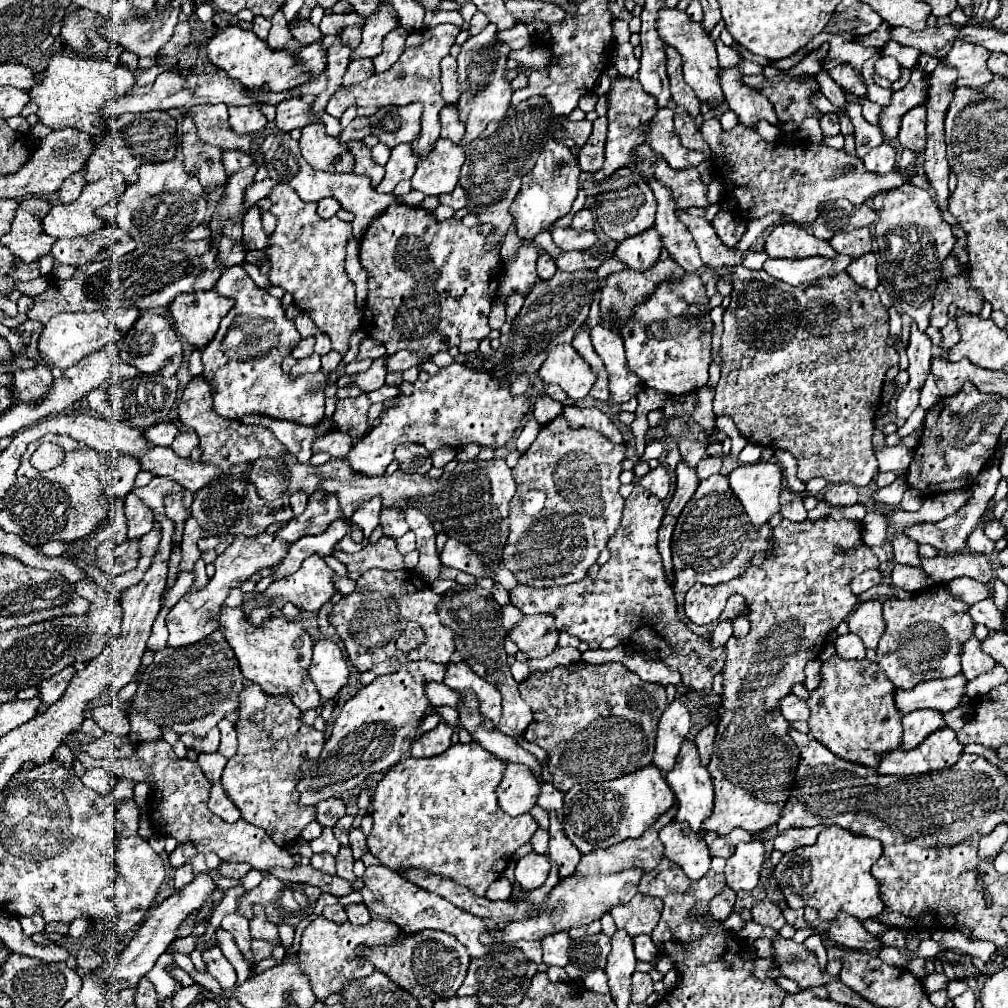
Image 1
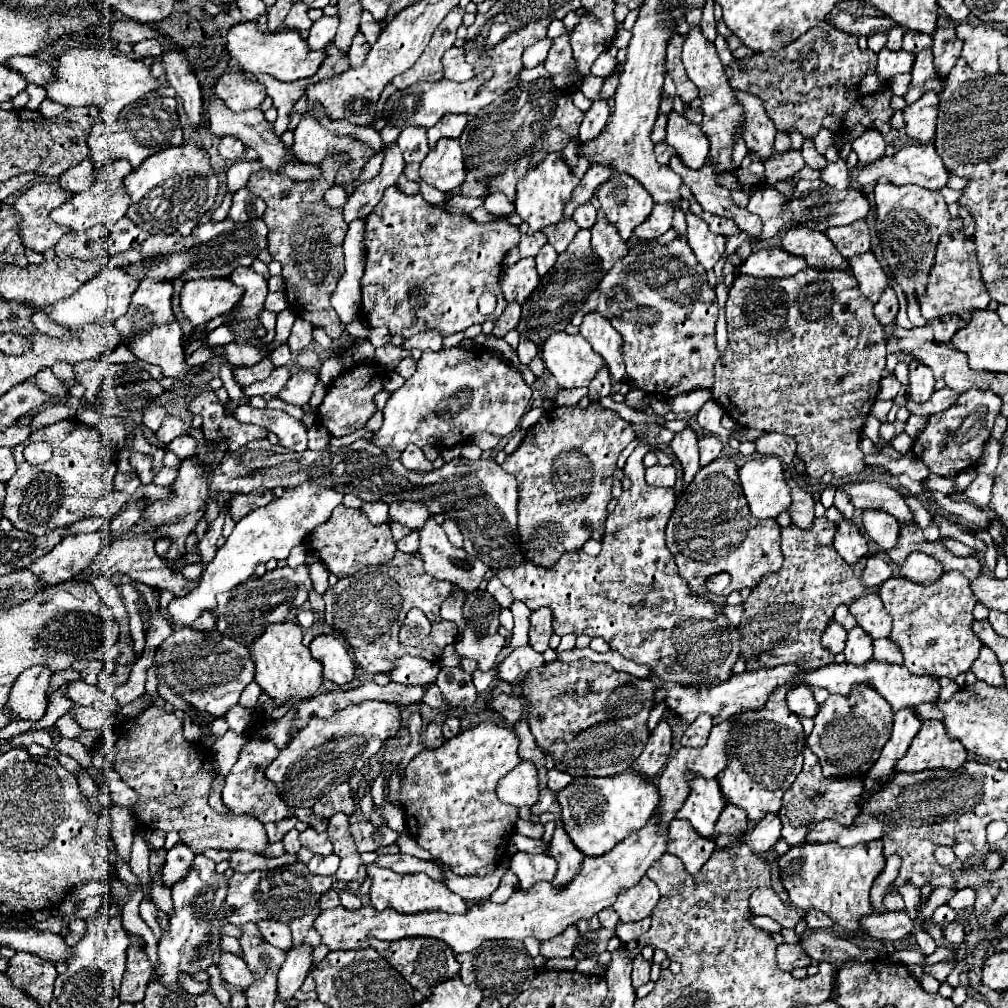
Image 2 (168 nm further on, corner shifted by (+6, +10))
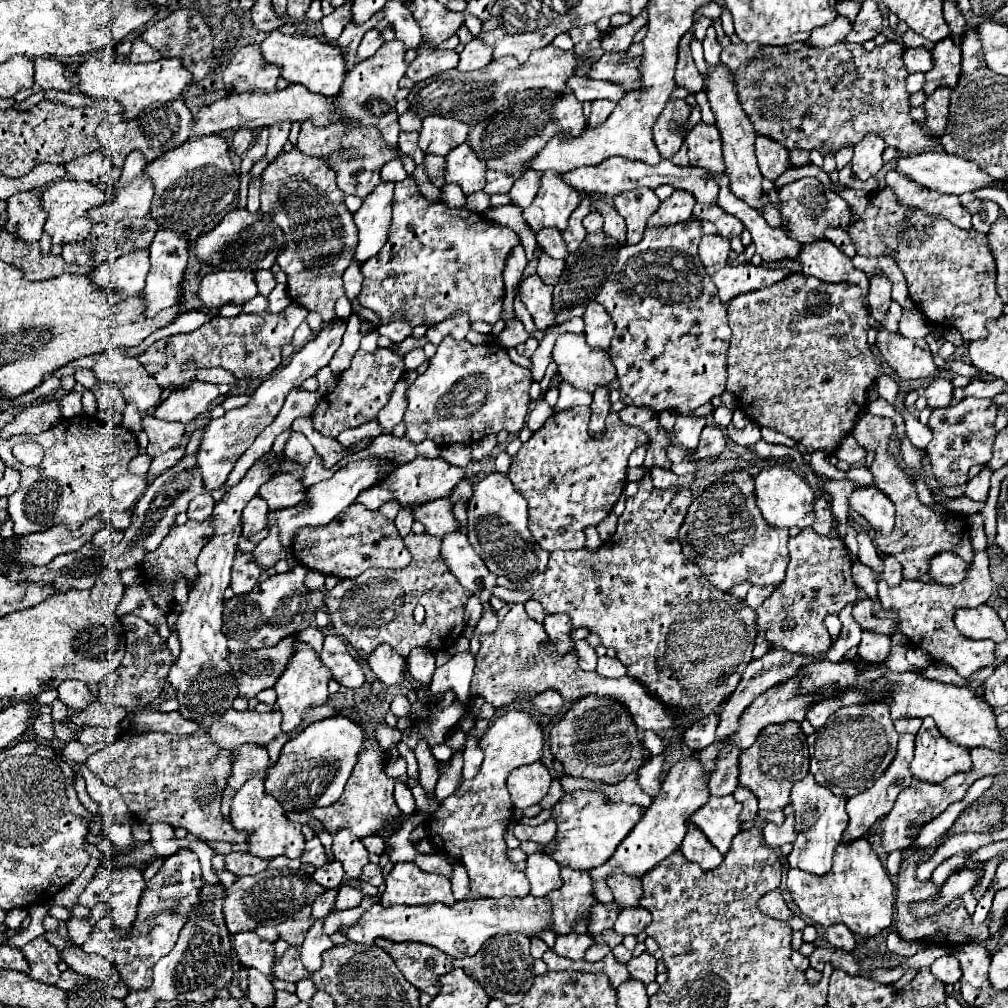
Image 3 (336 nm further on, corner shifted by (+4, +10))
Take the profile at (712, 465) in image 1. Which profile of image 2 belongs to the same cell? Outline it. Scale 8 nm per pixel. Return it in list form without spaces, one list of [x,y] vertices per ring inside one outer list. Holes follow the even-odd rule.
[[[716,435],[700,437],[700,465],[708,465],[722,453],[722,441]]]

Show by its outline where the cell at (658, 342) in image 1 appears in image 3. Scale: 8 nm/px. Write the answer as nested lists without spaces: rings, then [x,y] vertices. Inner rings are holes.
[[[688,219],[670,227],[646,229],[640,243],[624,245],[618,251],[614,271],[596,297],[596,301],[610,313],[616,323],[610,357],[616,367],[622,393],[626,393],[634,405],[652,407],[656,413],[670,409],[678,415],[686,415],[692,409],[708,403],[714,395],[720,395],[726,385],[724,363],[730,343],[726,305],[718,299],[718,289],[698,259],[698,243],[702,231],[696,223],[696,219]],[[658,281],[666,281],[668,287],[656,287]]]

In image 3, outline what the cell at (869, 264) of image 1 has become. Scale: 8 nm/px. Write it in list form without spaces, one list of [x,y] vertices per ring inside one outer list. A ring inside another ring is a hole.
[[[874,273],[870,275],[870,293],[868,293],[868,305],[870,305],[870,311],[872,311],[872,317],[876,321],[882,321],[890,303],[892,303],[892,297],[890,297],[890,291],[892,291],[892,283],[890,279],[884,275],[884,273]]]

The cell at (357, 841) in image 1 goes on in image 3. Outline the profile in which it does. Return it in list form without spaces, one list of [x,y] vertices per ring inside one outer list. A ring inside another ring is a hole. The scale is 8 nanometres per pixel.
[[[368,835],[362,839],[362,843],[370,853],[380,855],[384,851],[384,837],[380,837],[380,835]]]

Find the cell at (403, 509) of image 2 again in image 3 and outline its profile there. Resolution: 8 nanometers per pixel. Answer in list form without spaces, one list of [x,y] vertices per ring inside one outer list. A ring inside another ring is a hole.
[[[434,499],[420,505],[412,505],[410,511],[414,519],[426,527],[426,533],[442,537],[458,529],[456,519],[452,517],[452,503],[448,499]]]

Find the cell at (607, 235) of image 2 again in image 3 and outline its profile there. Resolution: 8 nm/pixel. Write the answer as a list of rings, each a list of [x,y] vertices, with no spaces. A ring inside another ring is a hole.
[[[596,201],[596,209],[602,213],[604,217],[604,227],[602,231],[612,237],[612,239],[618,239],[618,245],[624,245],[626,243],[626,225],[624,225],[624,219],[614,211],[612,205],[604,203],[604,201]]]

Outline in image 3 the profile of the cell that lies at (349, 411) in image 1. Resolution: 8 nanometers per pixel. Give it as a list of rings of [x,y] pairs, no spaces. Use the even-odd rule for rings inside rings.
[[[360,349],[352,359],[350,367],[340,375],[334,391],[328,393],[312,413],[314,429],[318,429],[326,437],[336,439],[340,431],[376,419],[378,411],[388,403],[388,397],[404,371],[406,367],[402,357],[392,353],[390,349],[376,349],[372,353]]]

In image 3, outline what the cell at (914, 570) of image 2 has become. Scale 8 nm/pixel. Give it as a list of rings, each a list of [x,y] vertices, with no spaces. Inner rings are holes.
[[[938,553],[928,561],[928,575],[940,585],[954,585],[968,571],[968,563],[954,553]]]

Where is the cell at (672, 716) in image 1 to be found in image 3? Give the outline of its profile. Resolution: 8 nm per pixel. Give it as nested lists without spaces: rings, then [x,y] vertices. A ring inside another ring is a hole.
[[[666,749],[656,755],[656,757],[650,757],[640,769],[638,769],[638,785],[642,787],[644,793],[648,795],[658,795],[658,787],[660,787],[660,775],[662,775],[662,765],[664,765],[664,759],[666,759]]]

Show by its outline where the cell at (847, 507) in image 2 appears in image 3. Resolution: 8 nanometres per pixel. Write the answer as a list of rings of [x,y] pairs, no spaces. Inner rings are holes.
[[[858,529],[856,533],[858,541],[858,560],[865,565],[872,567],[876,571],[878,579],[878,601],[886,611],[894,611],[898,615],[898,631],[914,645],[926,651],[934,663],[948,665],[952,667],[960,677],[968,677],[976,669],[982,669],[992,663],[992,653],[994,653],[994,641],[990,639],[970,639],[962,635],[956,625],[954,625],[954,613],[962,607],[978,607],[984,605],[990,595],[992,595],[992,579],[988,573],[988,553],[980,551],[976,553],[972,567],[966,571],[966,579],[956,583],[956,585],[938,585],[932,581],[902,581],[896,587],[886,587],[882,583],[880,573],[882,573],[882,559],[879,557],[874,541],[868,531]]]

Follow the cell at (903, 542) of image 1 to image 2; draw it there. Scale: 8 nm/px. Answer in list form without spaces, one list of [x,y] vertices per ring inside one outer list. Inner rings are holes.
[[[864,509],[862,523],[864,523],[868,537],[876,545],[880,545],[880,549],[888,551],[890,547],[894,547],[898,543],[900,523],[896,523],[896,519],[890,513],[886,513],[882,509]]]

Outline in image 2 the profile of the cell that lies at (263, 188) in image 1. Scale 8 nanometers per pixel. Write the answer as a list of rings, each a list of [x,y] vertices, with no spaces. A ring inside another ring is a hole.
[[[240,159],[240,161],[236,161],[230,169],[228,169],[228,173],[226,173],[226,177],[228,177],[228,191],[238,191],[240,187],[244,187],[246,183],[248,183],[248,177],[252,175],[252,173],[256,173],[260,169],[260,161],[248,161],[248,159]]]

